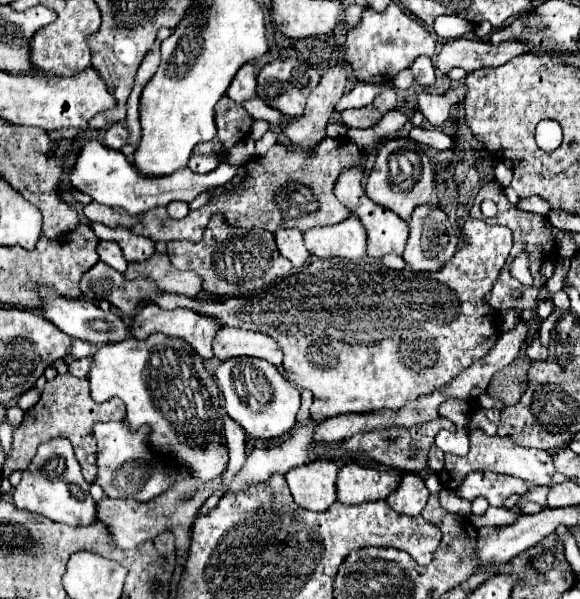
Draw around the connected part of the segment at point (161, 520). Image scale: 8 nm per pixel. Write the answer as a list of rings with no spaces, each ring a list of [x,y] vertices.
[[[222,475],[212,479],[210,483],[200,483],[200,489],[192,495],[190,501],[182,499],[186,493],[190,493],[194,489],[194,485],[196,485],[194,479],[182,479],[180,483],[174,483],[172,487],[168,487],[168,491],[164,491],[164,495],[158,495],[156,499],[150,499],[146,503],[104,497],[96,503],[96,519],[100,523],[104,523],[104,527],[110,531],[112,541],[118,549],[134,549],[136,545],[140,545],[148,539],[154,539],[156,535],[160,535],[164,531],[170,531],[176,537],[178,555],[184,555],[186,547],[188,547],[188,529],[196,517],[196,511],[222,485]]]

